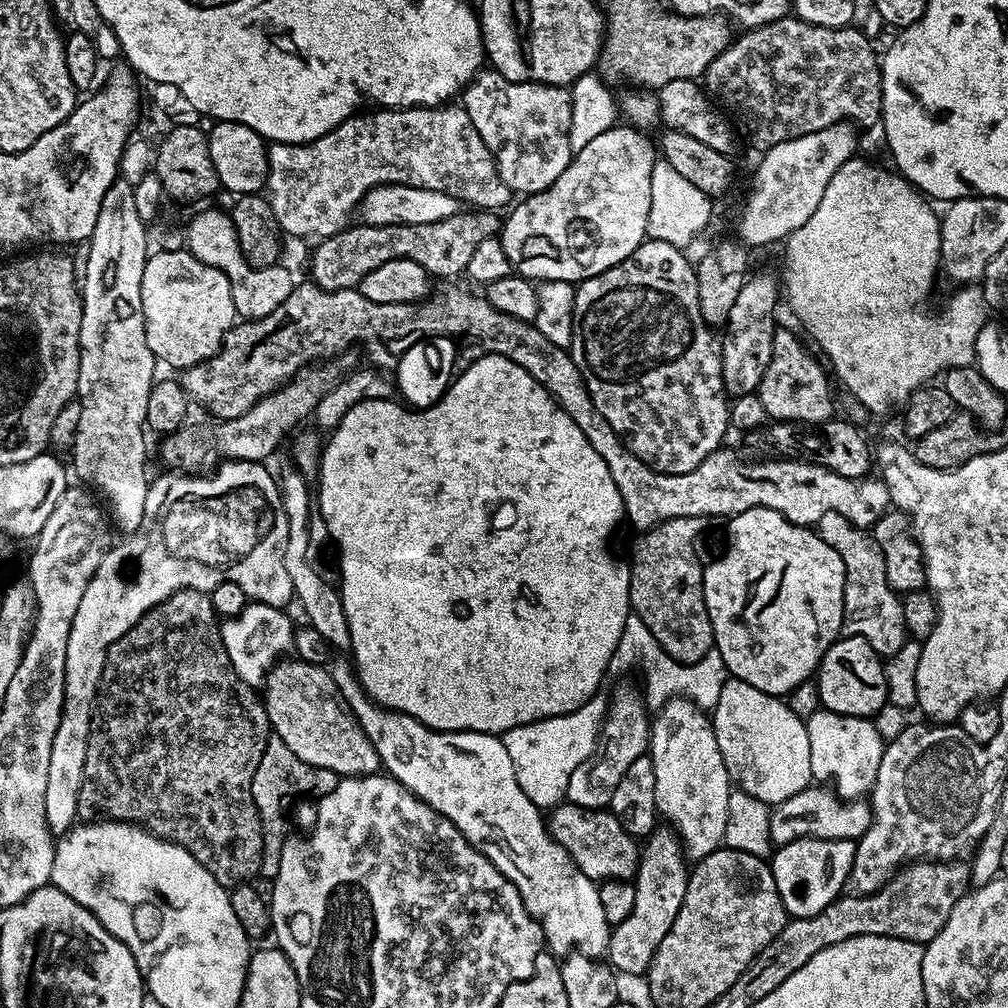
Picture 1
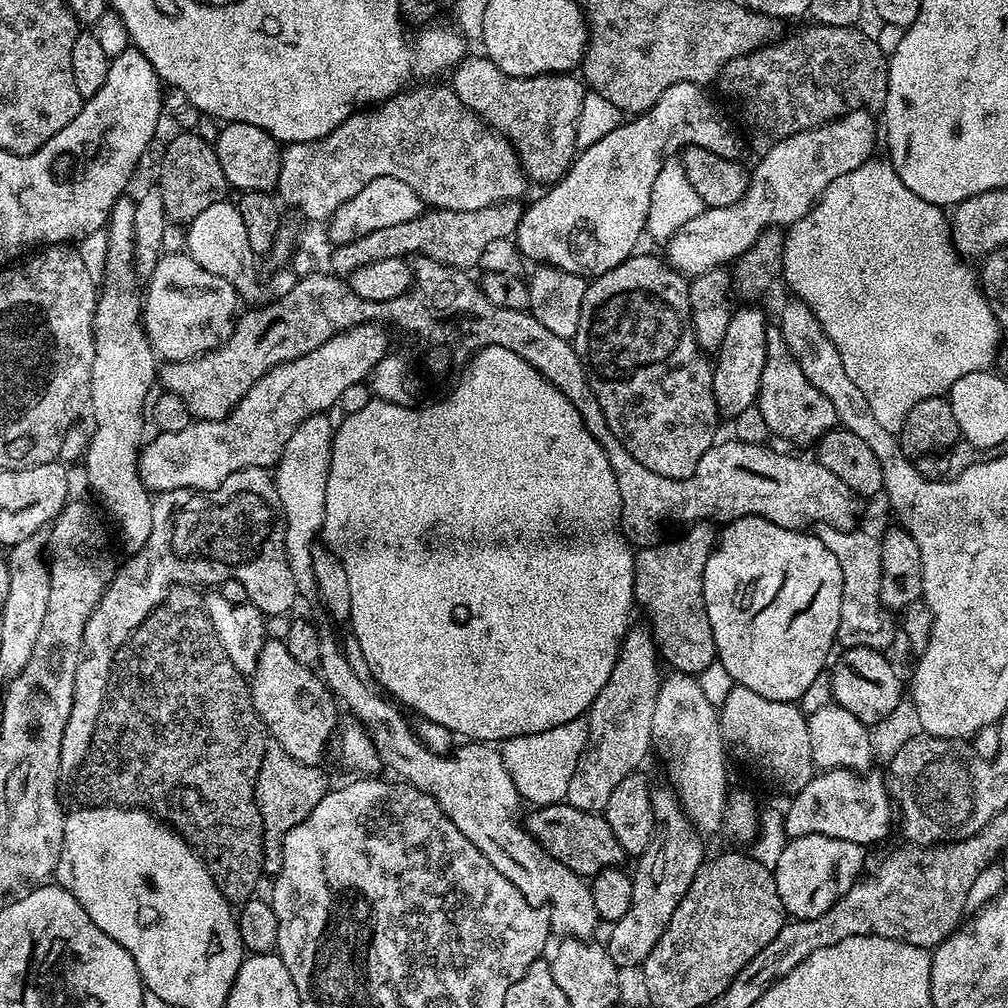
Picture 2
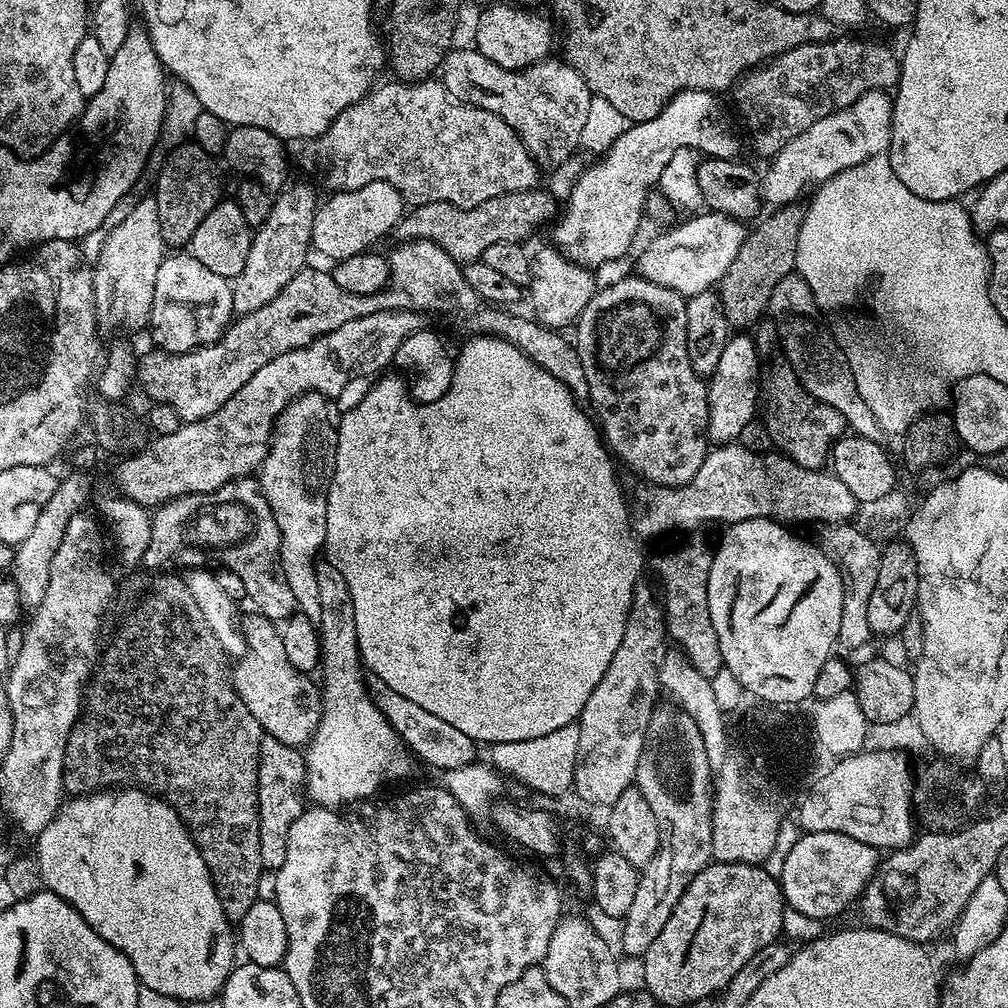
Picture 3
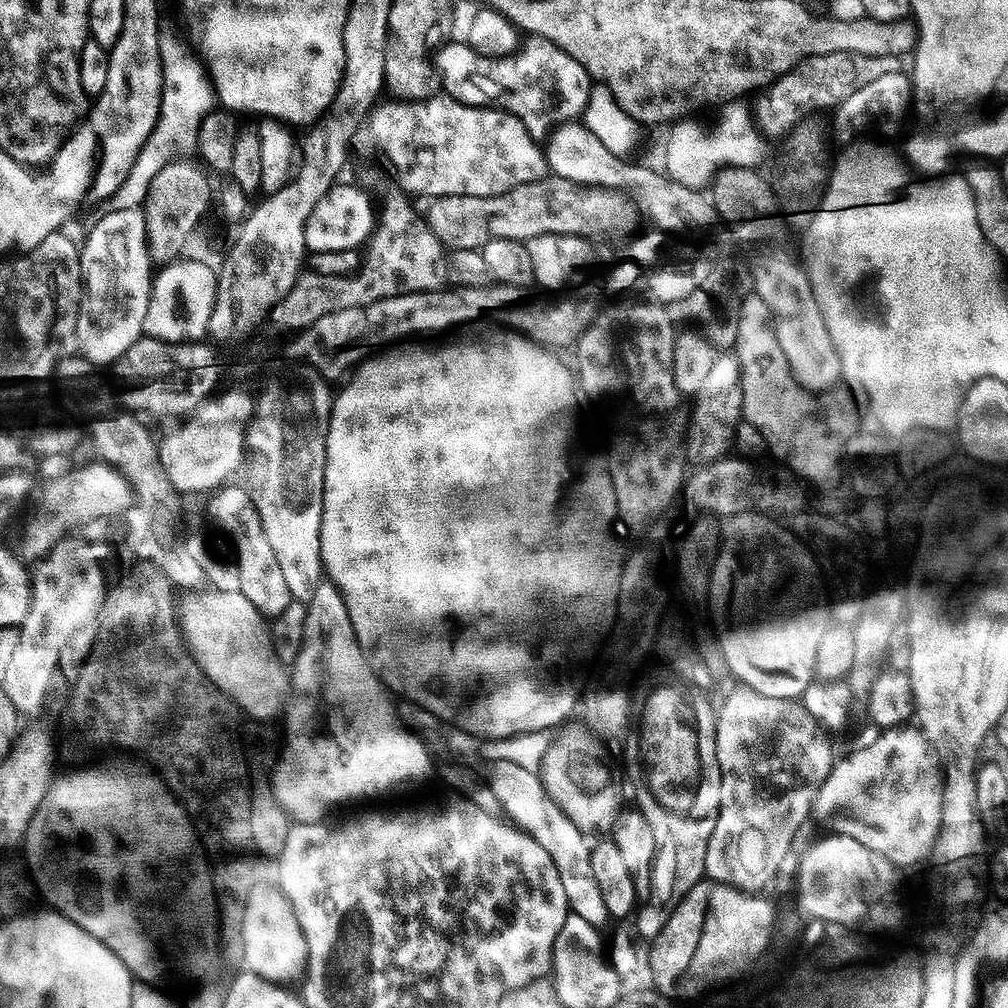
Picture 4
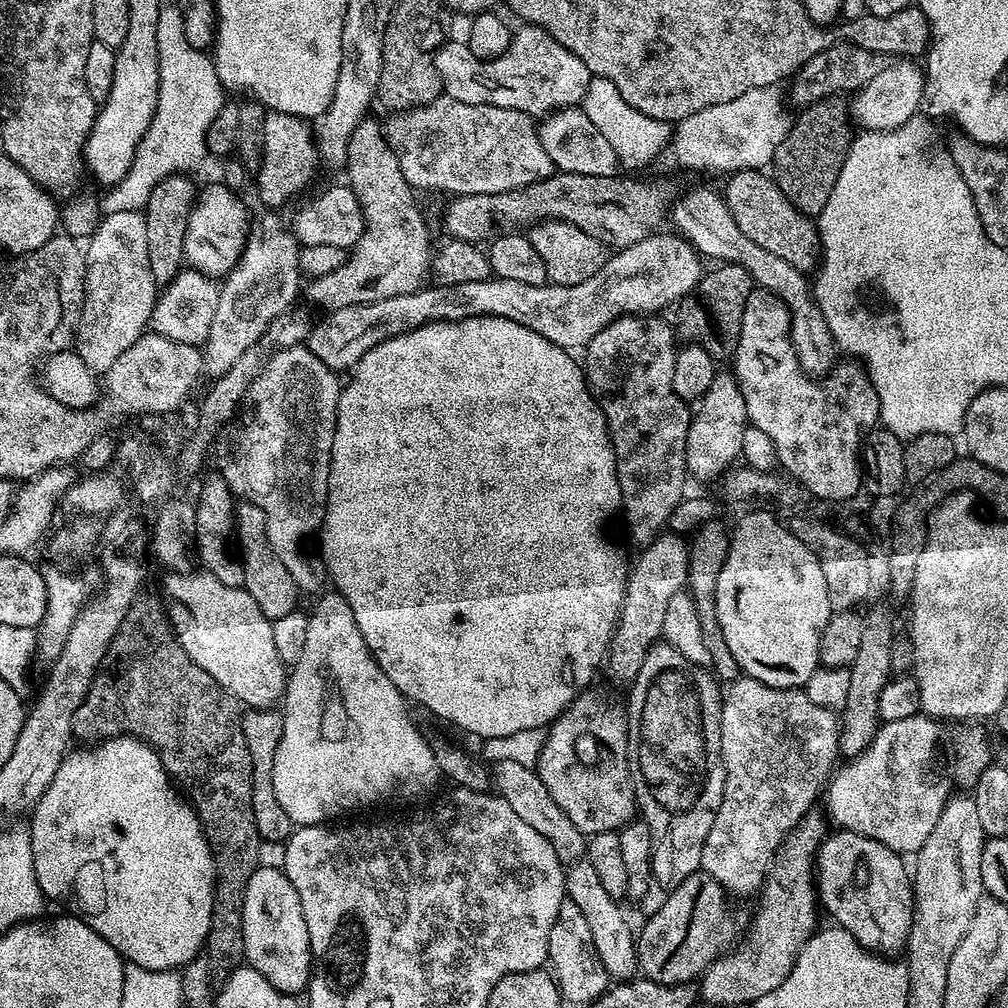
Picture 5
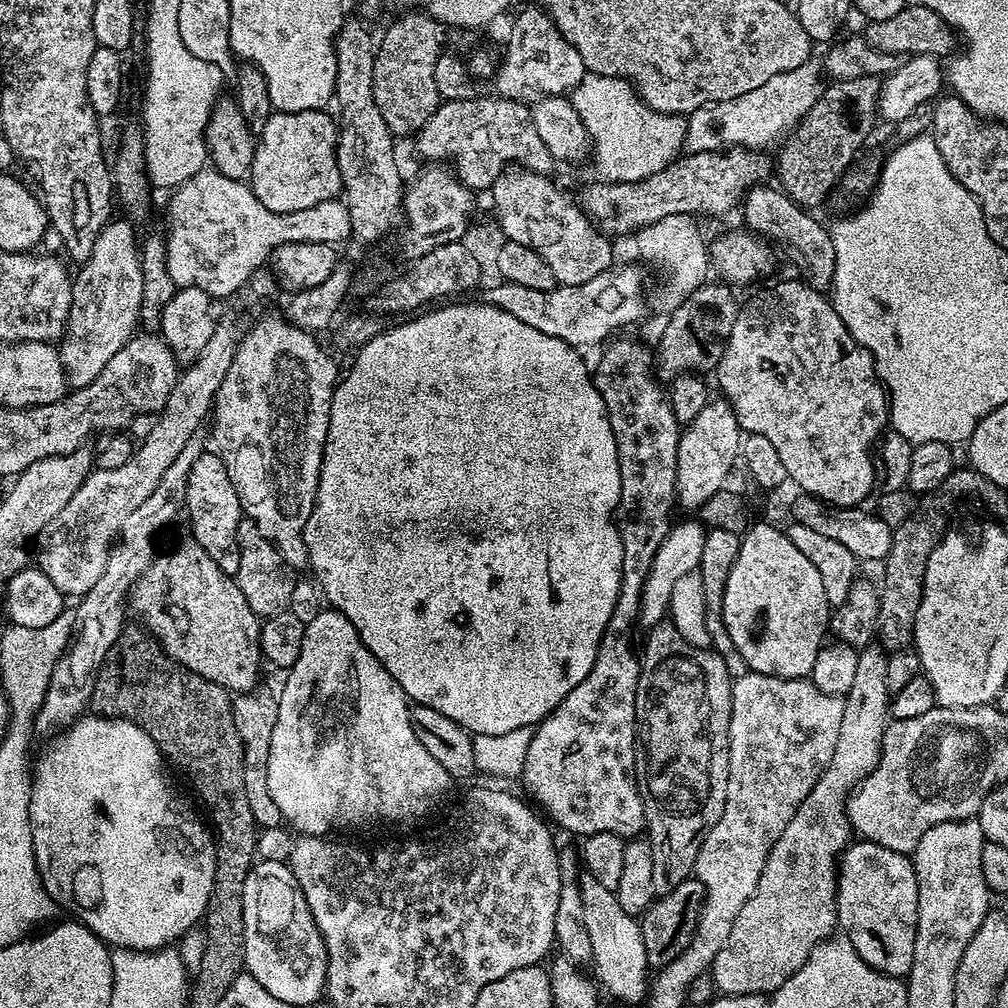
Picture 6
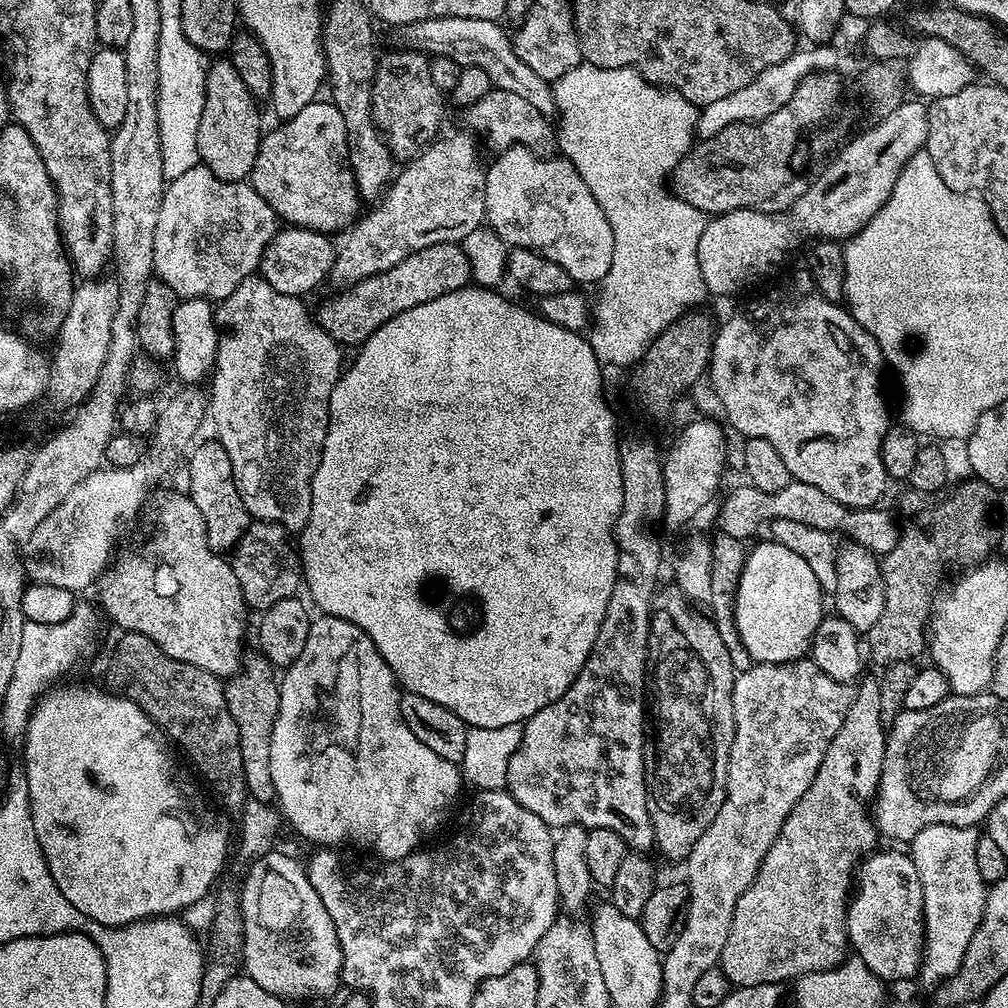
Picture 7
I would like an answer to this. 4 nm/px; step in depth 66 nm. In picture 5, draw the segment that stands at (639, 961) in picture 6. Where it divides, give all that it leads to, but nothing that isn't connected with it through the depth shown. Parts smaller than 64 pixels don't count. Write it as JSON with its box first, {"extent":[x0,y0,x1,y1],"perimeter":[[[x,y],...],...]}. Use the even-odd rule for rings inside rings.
{"extent":[490,759,638,982],"perimeter":[[[510,759],[497,760],[491,765],[490,775],[495,791],[499,791],[497,793],[518,814],[518,818],[529,823],[538,834],[542,834],[554,846],[560,865],[565,872],[565,895],[582,910],[592,933],[596,952],[609,977],[618,982],[633,979],[638,970],[635,954],[636,936],[620,910],[619,901],[614,900],[603,889],[598,874],[590,863],[585,833],[580,832],[570,822],[570,818],[551,797],[546,784],[542,782],[531,765],[513,762]]]}

